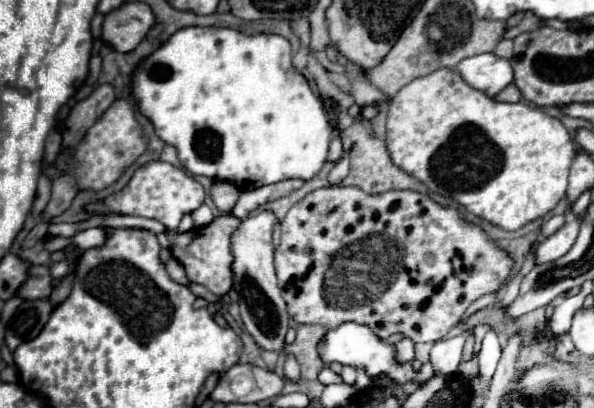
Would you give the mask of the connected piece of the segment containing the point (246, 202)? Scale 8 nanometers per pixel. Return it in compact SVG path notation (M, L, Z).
M289 179L289 181L281 181L281 183L273 183L273 185L259 187L259 189L243 191L241 197L239 197L239 201L235 203L235 207L231 209L229 215L239 217L239 219L245 219L251 211L259 209L261 205L265 205L265 203L269 203L269 201L287 197L289 193L297 191L301 185L303 185L301 179Z

